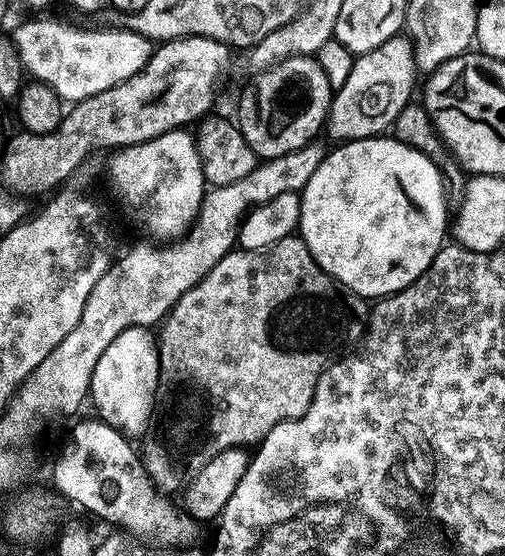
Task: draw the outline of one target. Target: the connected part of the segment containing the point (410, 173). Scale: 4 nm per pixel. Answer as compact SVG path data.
M393 137L352 139L340 146L343 147L326 155L300 192L300 238L308 245L320 269L335 284L346 286L345 290L351 296L363 295L369 301L377 301L412 285L416 277L430 268L430 262L443 247L445 239L442 238L448 235L448 212L442 172L435 163L428 161L428 157L424 157L424 153Z

